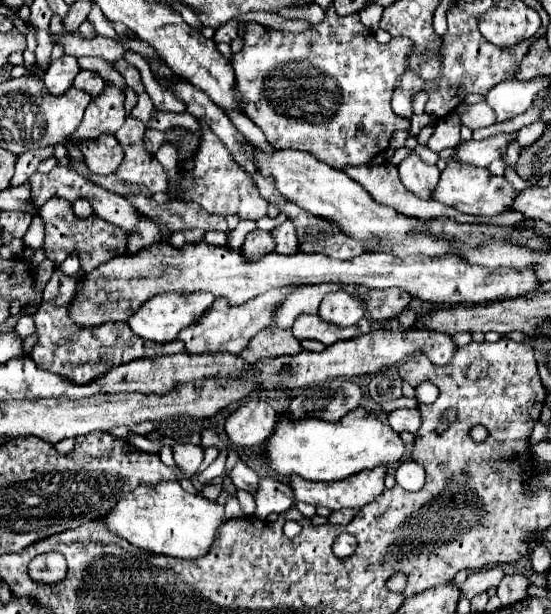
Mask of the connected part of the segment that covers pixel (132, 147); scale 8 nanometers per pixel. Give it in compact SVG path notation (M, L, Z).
M126 117L126 123L118 129L116 139L124 149L124 159L116 169L116 175L130 183L142 183L152 193L168 189L168 177L162 165L144 149L142 135L146 125L136 117Z

